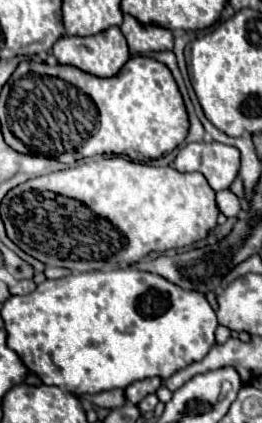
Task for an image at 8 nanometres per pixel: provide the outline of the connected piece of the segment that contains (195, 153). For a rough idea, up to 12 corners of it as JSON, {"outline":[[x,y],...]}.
{"outline":[[186,143],[180,173],[198,171],[214,191],[230,187],[240,151],[222,143]]}

